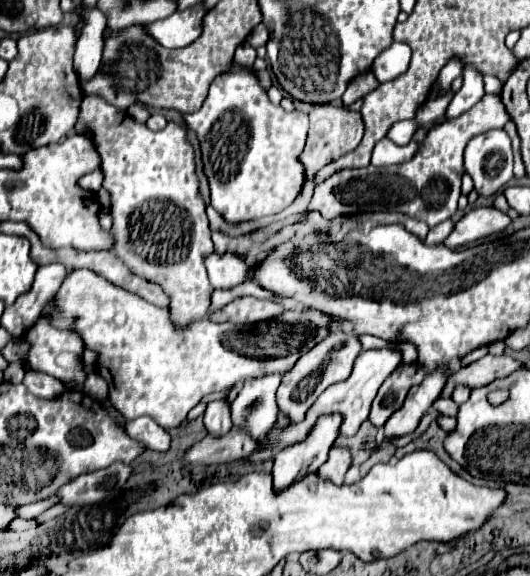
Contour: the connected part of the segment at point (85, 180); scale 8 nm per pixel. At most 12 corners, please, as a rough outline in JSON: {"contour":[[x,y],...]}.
{"contour":[[100,168],[81,177],[78,184],[83,189],[97,193],[102,187]]}

